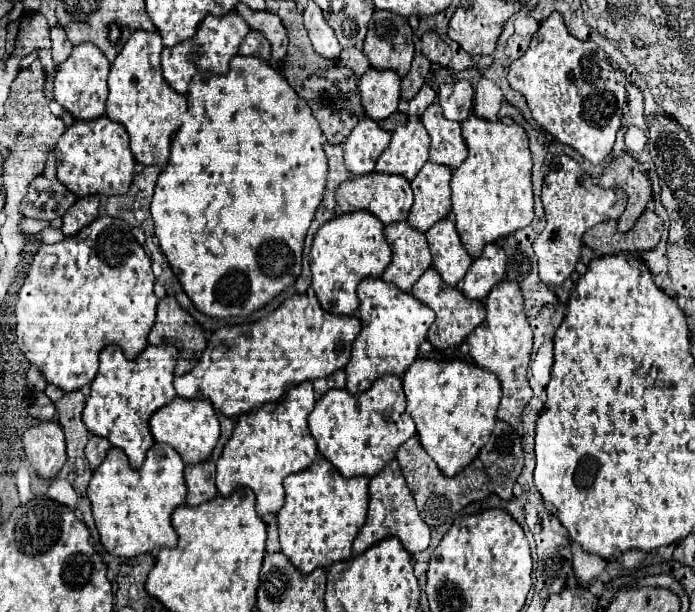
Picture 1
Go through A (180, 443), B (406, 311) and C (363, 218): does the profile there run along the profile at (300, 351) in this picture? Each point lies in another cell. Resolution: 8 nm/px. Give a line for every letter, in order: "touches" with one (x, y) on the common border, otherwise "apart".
A: touches (200, 398)
B: touches (353, 339)
C: touches (331, 311)

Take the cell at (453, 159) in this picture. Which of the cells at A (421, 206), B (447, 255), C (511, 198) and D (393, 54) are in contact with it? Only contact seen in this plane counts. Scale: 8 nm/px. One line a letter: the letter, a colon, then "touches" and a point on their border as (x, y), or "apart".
A: touches (441, 164)
B: apart
C: touches (465, 144)
D: apart

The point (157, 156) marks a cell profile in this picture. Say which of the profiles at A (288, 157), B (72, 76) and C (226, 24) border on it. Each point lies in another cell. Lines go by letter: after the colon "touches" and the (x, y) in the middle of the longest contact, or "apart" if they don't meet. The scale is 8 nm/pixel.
A: touches (177, 129)
B: touches (107, 88)
C: touches (164, 77)

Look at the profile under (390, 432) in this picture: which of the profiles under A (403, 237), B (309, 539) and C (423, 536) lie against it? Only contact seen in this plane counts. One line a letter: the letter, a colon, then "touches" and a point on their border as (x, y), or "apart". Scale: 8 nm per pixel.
A: apart
B: touches (340, 472)
C: touches (382, 468)

